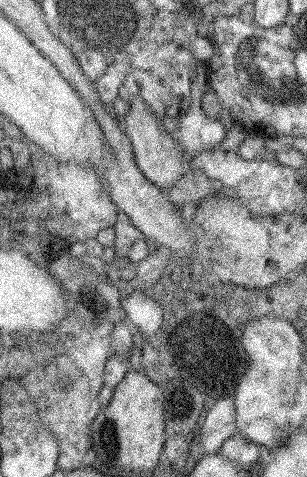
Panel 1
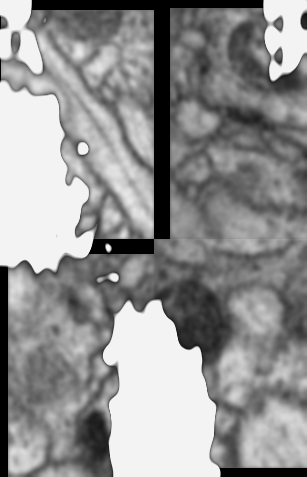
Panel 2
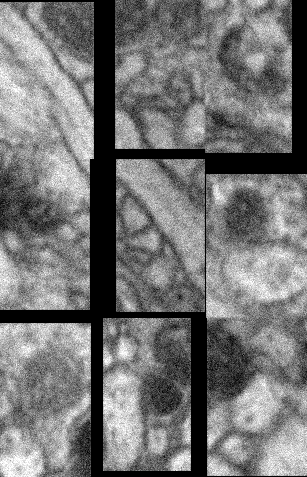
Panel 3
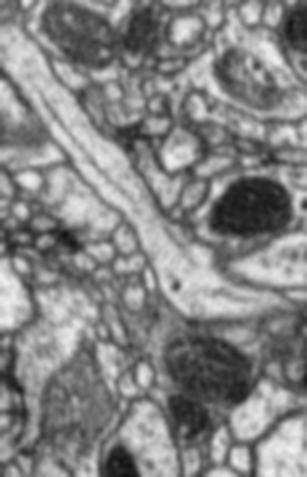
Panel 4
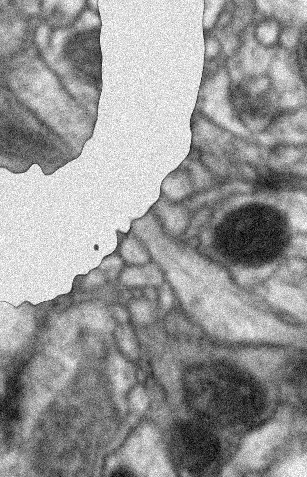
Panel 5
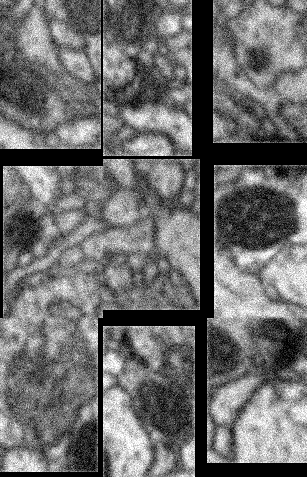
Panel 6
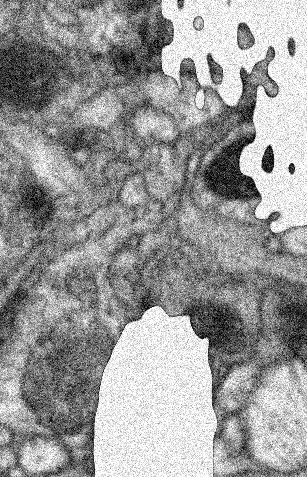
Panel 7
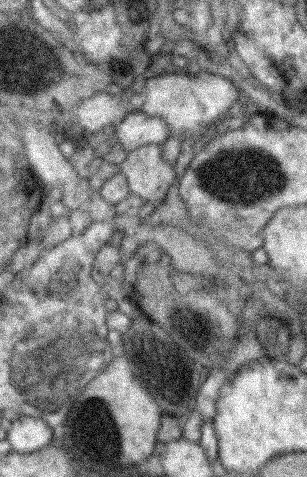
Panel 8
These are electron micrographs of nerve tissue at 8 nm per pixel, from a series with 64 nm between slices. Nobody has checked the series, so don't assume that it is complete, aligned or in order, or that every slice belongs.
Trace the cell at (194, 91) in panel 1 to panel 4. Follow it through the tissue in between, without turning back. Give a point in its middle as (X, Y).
(181, 150)

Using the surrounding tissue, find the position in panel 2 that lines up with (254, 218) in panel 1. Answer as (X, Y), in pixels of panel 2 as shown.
(255, 208)

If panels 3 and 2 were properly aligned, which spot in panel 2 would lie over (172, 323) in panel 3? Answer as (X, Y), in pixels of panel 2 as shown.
(160, 291)

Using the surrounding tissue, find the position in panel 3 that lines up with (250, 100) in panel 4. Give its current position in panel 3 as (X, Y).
(244, 84)

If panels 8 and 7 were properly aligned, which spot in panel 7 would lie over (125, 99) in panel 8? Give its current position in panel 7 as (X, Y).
(131, 90)

